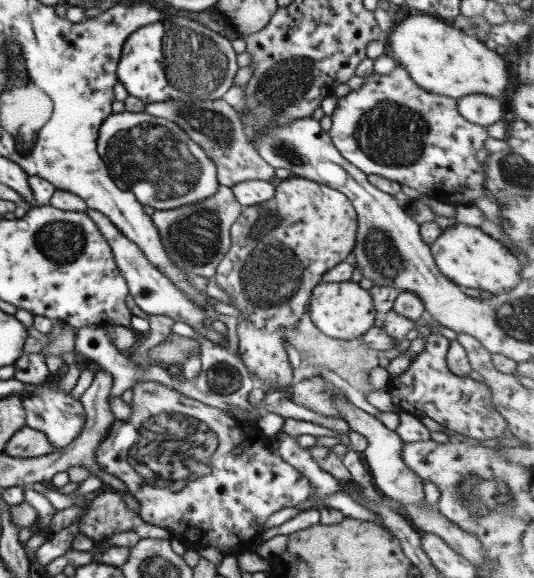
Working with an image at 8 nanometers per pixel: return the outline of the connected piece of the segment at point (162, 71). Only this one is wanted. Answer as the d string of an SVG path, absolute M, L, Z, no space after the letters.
M168 17L168 27L164 27L164 21L158 21L138 28L127 37L117 65L117 77L130 96L144 103L168 99L215 101L231 89L239 69L230 41L186 17Z

